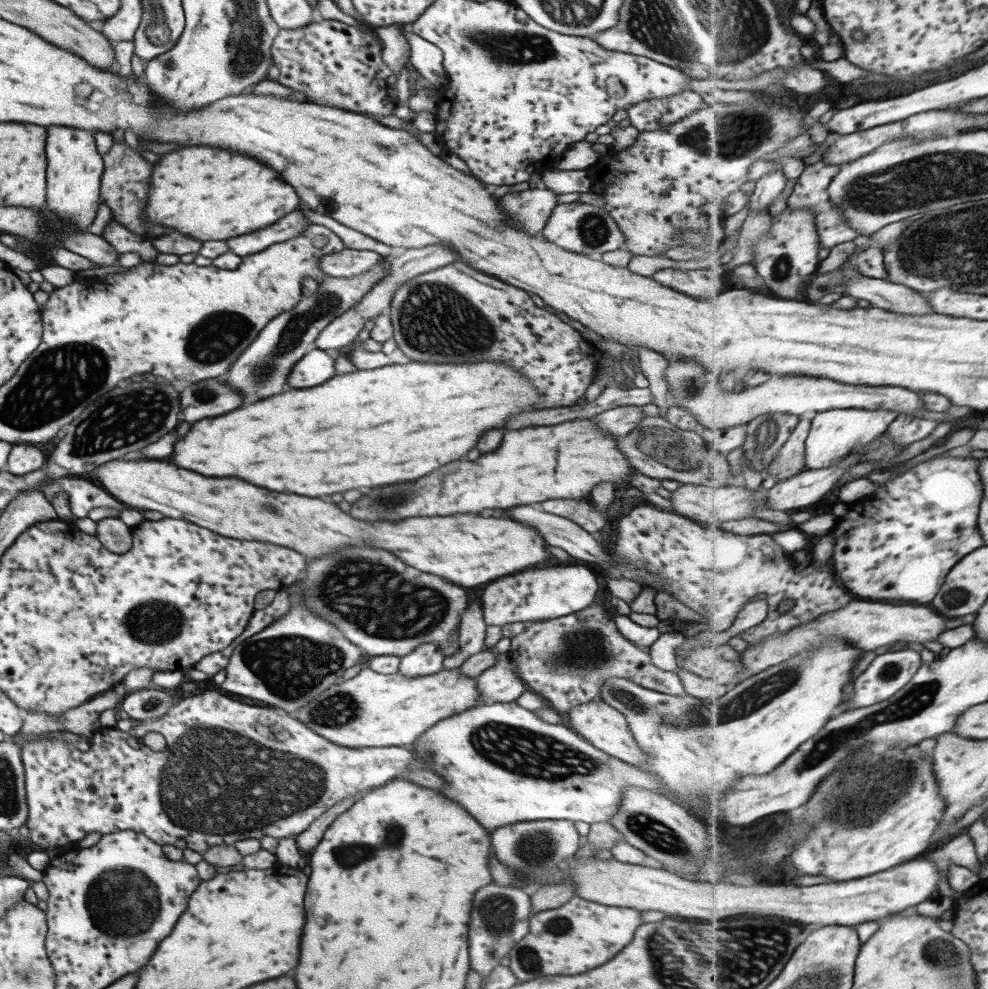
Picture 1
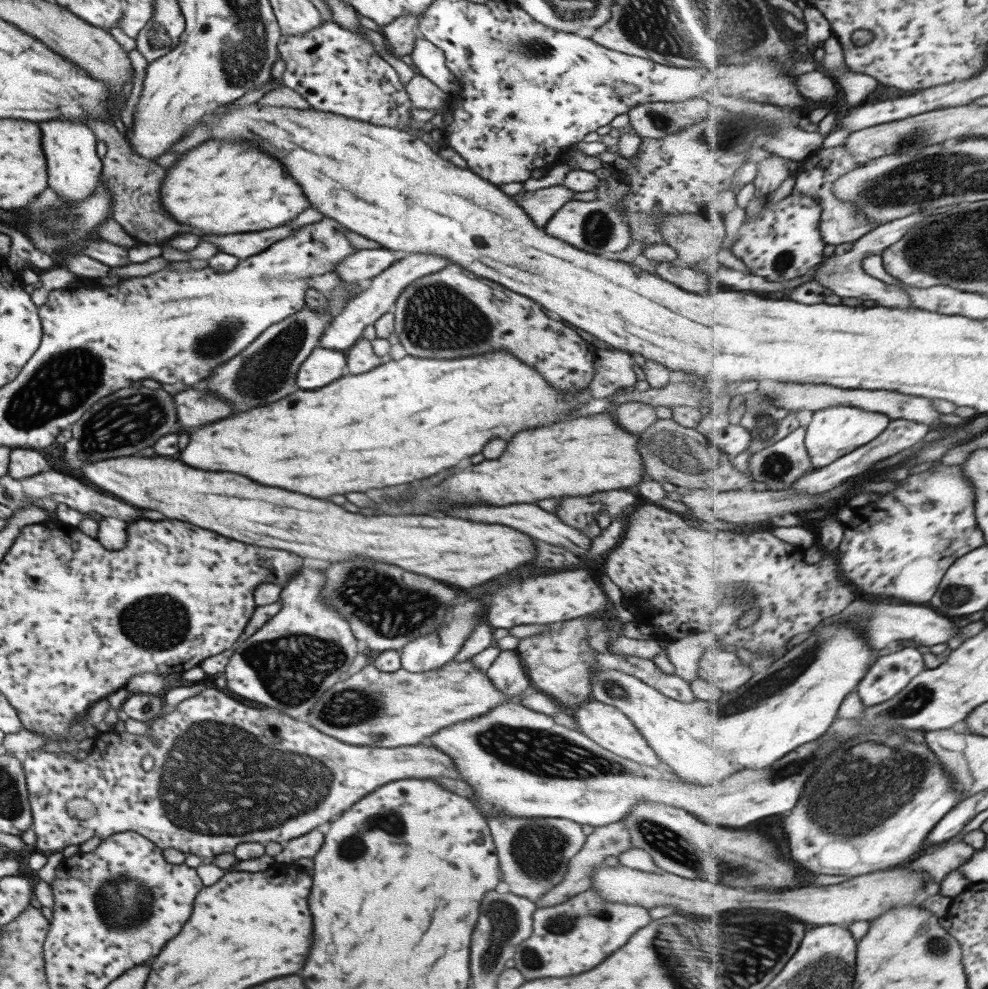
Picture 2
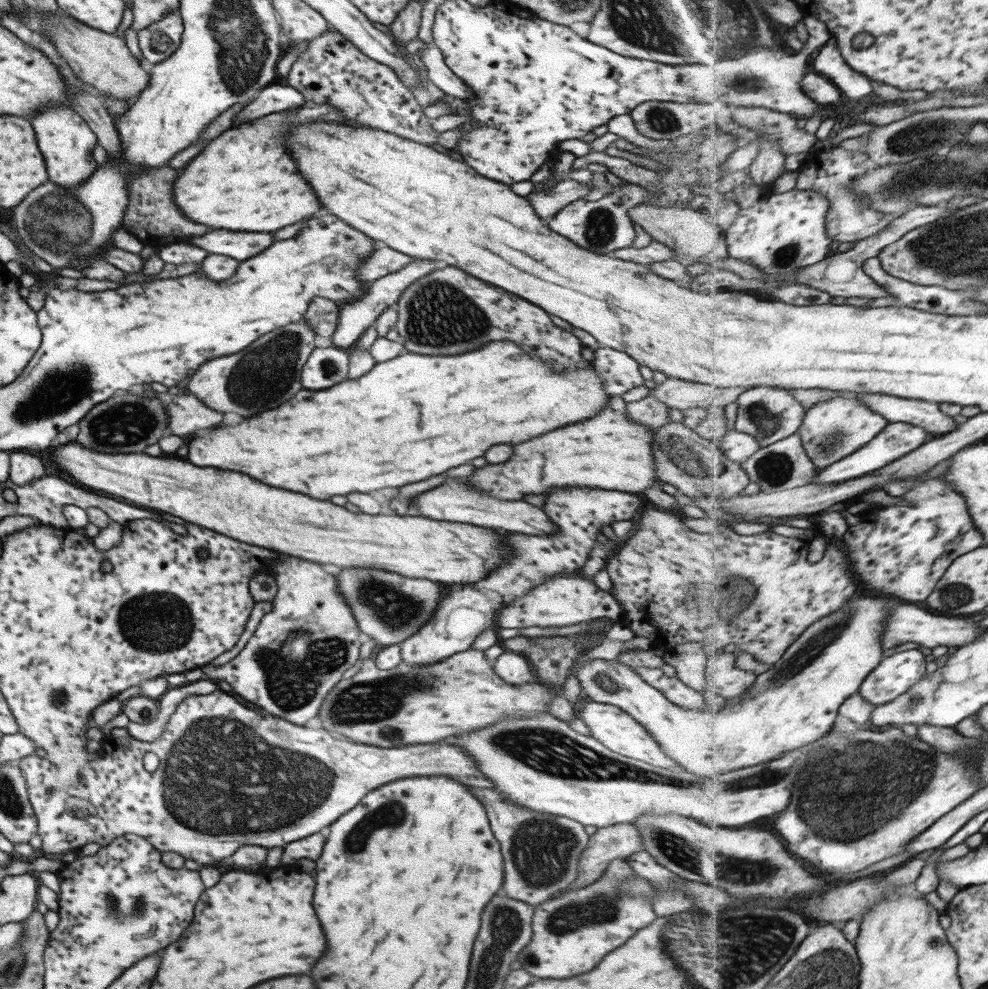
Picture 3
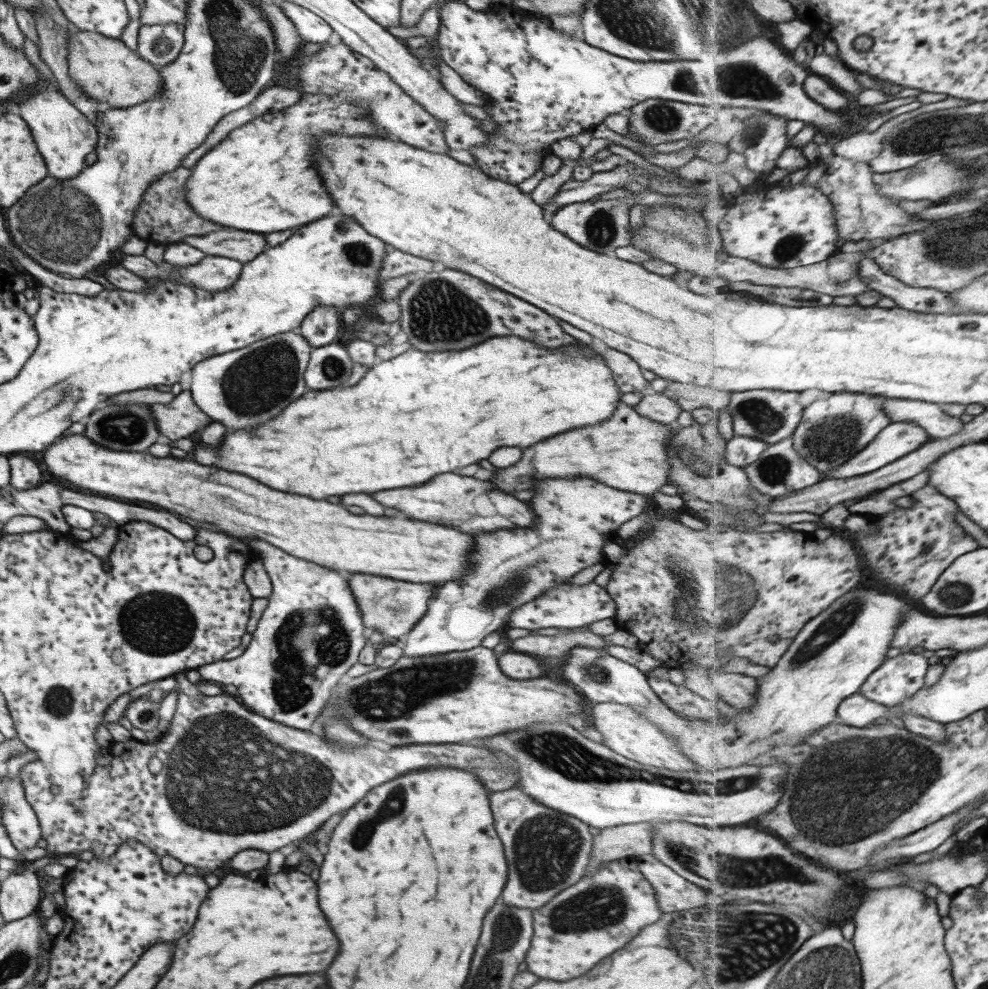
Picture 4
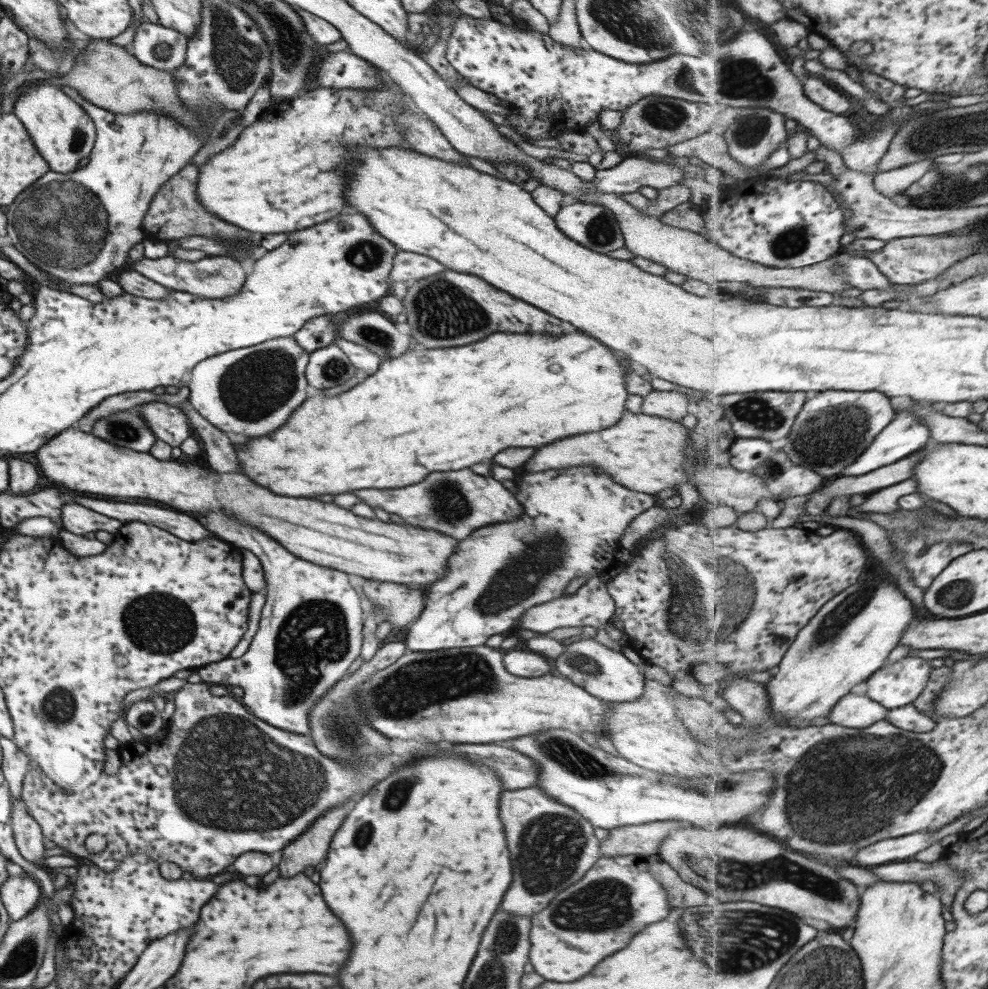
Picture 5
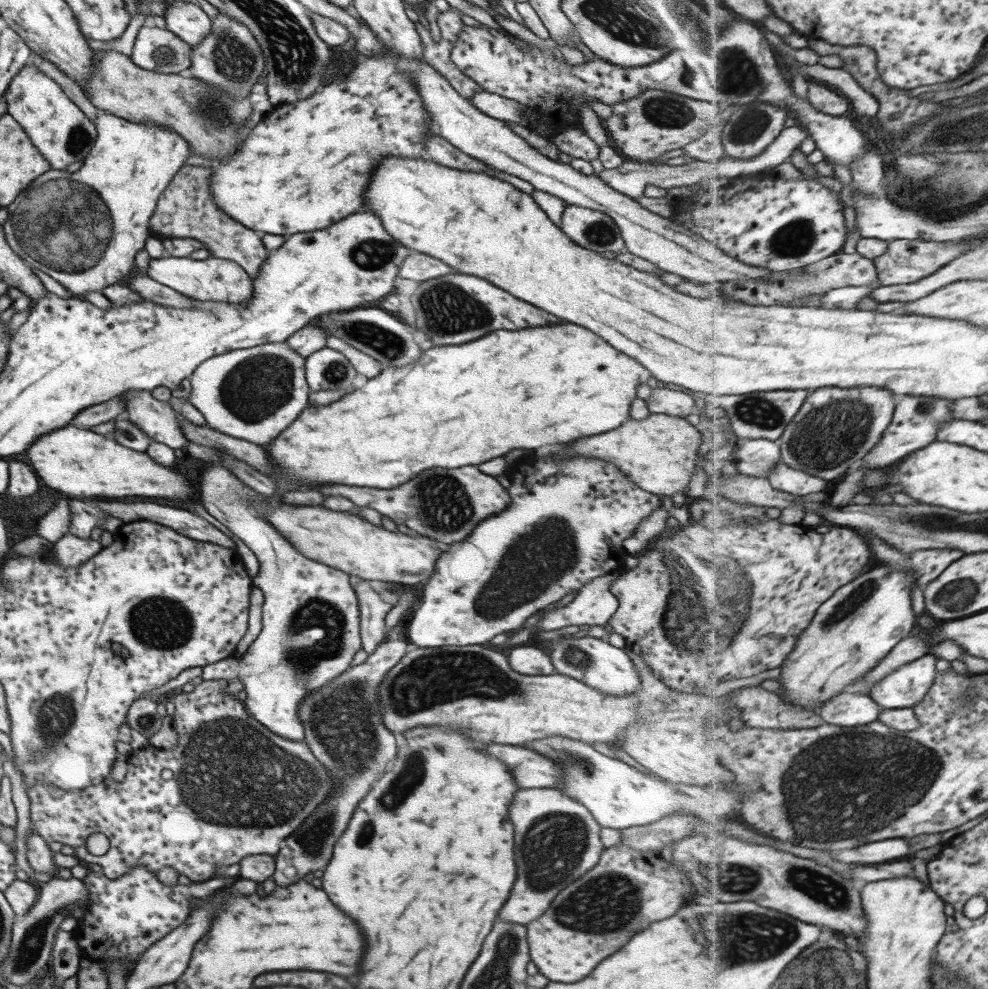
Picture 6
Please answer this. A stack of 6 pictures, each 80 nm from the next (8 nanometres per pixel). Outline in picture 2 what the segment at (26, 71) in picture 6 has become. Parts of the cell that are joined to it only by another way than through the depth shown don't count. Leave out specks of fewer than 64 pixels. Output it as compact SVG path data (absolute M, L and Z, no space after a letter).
M39 122L41 150L47 162L47 187L67 205L77 206L79 201L94 194L96 182L102 171L102 160L96 155L96 139L92 131L81 122Z

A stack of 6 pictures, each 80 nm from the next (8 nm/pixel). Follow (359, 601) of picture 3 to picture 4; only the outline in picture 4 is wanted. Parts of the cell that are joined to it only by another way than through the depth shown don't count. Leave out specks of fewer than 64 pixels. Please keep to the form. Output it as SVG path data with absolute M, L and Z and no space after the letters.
M350 573L346 581L355 597L363 626L381 632L383 640L397 638L401 641L411 627L423 618L427 612L428 600L435 590L433 583L405 582L372 574Z

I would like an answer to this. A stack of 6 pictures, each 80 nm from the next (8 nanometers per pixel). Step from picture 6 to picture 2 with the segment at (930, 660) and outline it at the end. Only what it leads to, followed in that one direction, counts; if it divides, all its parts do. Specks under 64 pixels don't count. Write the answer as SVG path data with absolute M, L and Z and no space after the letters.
M916 647L878 657L856 688L866 707L891 700L908 688L912 680L927 666L923 654Z

